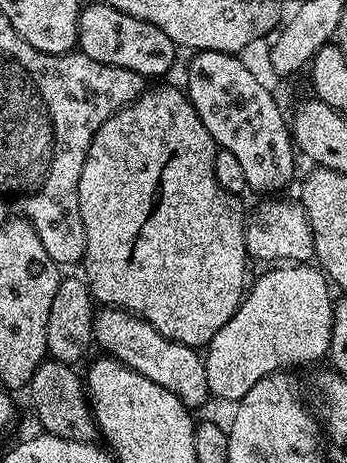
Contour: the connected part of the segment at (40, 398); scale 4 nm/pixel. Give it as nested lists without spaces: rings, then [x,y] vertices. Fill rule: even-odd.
[[[46,358],[33,373],[29,384],[31,403],[35,406],[35,415],[44,432],[69,441],[90,443],[97,435],[97,424],[91,410],[89,396],[84,380],[74,366],[59,363],[53,358]]]

